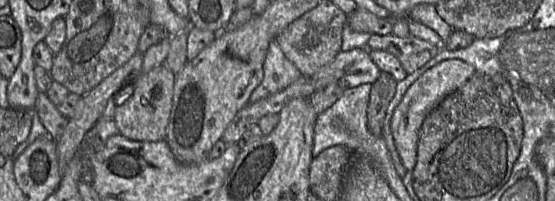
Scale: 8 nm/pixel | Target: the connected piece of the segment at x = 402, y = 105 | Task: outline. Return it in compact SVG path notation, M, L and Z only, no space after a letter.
M445 59L425 71L407 89L391 119L391 130L396 149L407 170L412 170L416 165L420 129L426 116L446 96L460 88L475 71L471 64L461 59Z

